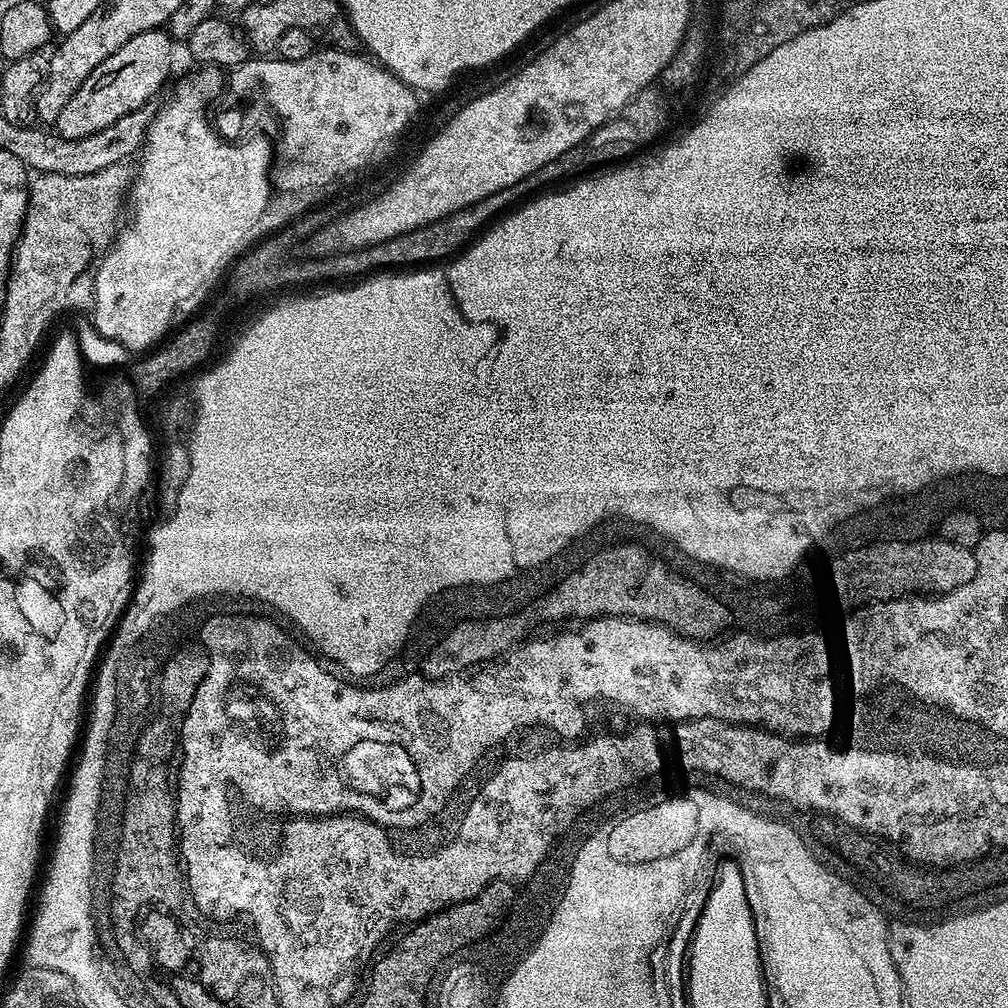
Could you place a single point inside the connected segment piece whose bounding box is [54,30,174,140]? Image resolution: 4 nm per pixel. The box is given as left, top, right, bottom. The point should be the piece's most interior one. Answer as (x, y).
(124, 82)

